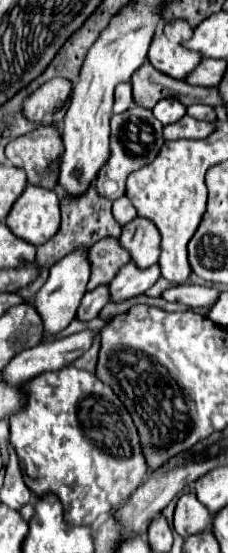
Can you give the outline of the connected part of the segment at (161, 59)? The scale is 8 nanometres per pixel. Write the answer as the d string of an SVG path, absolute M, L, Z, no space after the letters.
M169 21L163 27L161 35L155 35L149 45L149 63L173 79L185 79L187 73L191 73L197 67L197 61L201 61L199 53L191 53L185 47L181 47L181 41L187 41L191 35L193 27L189 25L189 21Z

